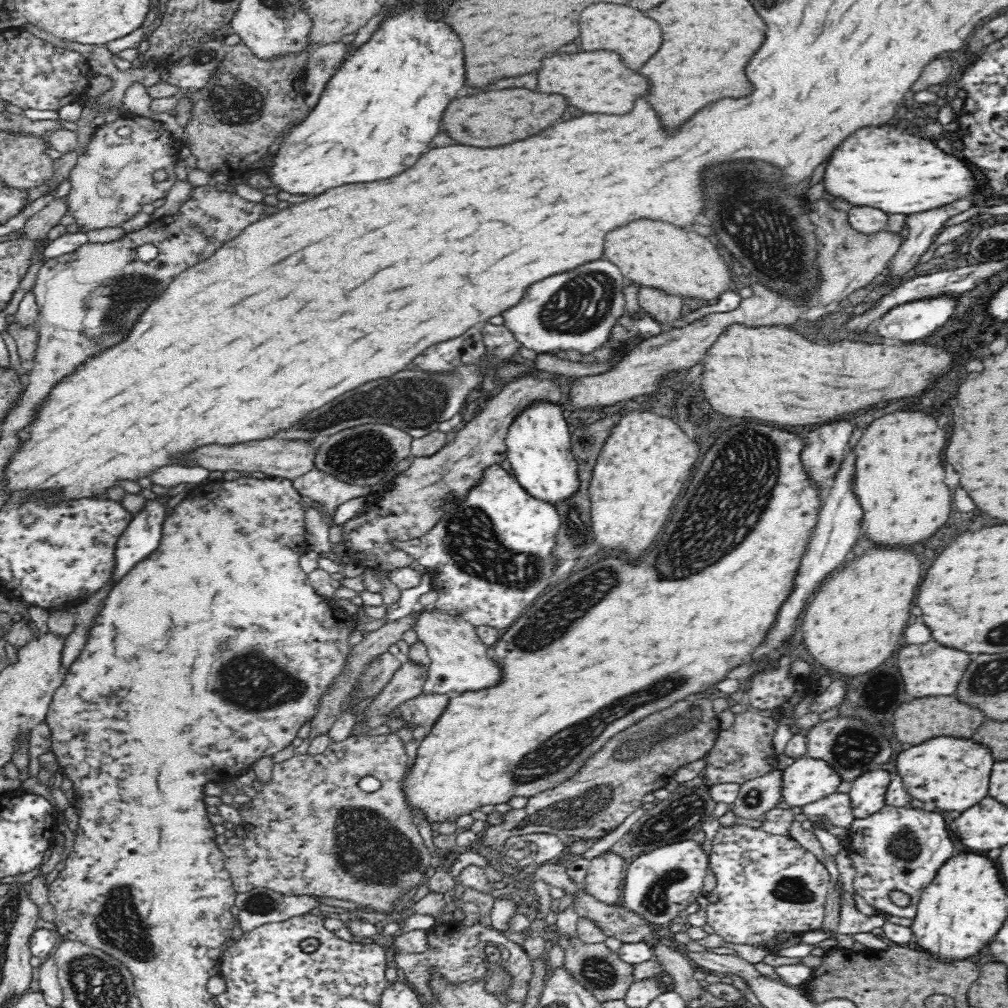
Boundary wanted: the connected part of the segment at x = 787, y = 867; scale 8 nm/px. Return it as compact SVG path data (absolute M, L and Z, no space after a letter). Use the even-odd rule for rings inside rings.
M733 823L732 825L720 825L716 834L712 837L712 844L709 852L709 867L716 878L716 888L703 899L703 907L706 910L706 920L708 926L714 929L714 933L724 938L726 943L740 945L756 945L762 942L772 942L780 932L798 932L805 934L809 931L818 931L822 928L823 919L825 918L825 903L829 897L828 888L831 884L831 876L818 857L806 848L802 847L798 841L792 837L782 835L772 835L763 829L750 827L748 825Z

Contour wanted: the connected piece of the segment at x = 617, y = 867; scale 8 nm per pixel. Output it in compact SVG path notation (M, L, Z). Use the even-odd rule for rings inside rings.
M610 849L592 858L584 884L588 895L604 904L617 905L626 865L624 857Z

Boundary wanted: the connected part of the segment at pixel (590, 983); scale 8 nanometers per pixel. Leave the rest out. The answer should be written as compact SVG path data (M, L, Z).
M545 929L544 935L546 941L553 941L564 951L564 965L566 972L569 972L578 984L582 985L598 1003L607 1001L623 1000L630 985L636 980L633 973L633 965L620 959L618 951L610 950L605 942L596 942L596 944L587 944L583 942L577 934L565 938L563 933L556 929Z

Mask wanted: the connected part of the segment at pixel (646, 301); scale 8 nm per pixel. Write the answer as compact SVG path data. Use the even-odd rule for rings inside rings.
M641 286L638 290L638 302L662 326L676 326L681 317L682 296L666 293L660 288Z

